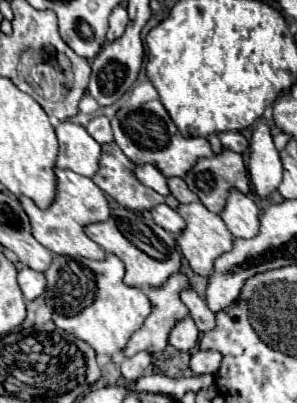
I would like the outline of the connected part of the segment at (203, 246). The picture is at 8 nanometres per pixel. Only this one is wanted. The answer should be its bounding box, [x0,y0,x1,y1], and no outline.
[177,203,233,275]

